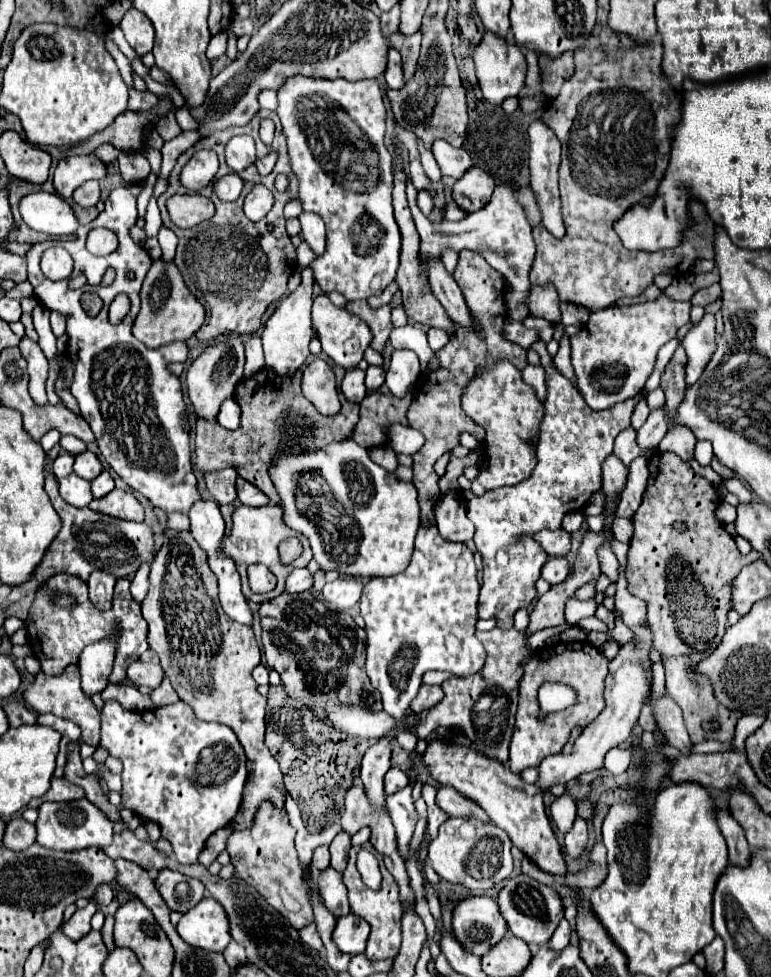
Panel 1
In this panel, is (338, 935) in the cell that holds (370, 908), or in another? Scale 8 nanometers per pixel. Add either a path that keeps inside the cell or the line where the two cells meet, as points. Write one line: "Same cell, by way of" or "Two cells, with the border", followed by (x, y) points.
Two cells, with the border (351, 913), (360, 916), (361, 918), (363, 918), (363, 920), (366, 920), (370, 924), (370, 934), (369, 939), (366, 943), (365, 953)

